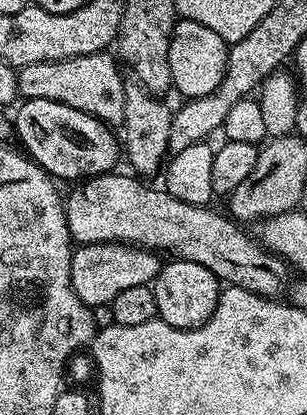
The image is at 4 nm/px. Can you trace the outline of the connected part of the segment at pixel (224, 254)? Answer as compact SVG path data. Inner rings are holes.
M109 172L107 174L98 174L94 178L90 178L79 183L77 190L72 190L66 194L66 201L64 204L64 211L68 213L68 227L72 233L73 243L85 246L86 244L98 244L99 242L124 242L129 246L143 247L145 250L151 252L163 252L168 256L175 256L187 262L194 264L202 264L202 268L206 268L210 272L214 272L214 276L224 286L237 286L238 288L246 288L246 292L254 292L263 298L271 298L273 300L279 299L285 293L286 287L290 281L290 267L284 259L277 254L272 254L266 247L260 245L259 241L251 233L246 234L227 213L215 214L212 208L208 206L199 206L198 204L185 204L182 200L174 200L174 196L170 196L167 190L157 188L155 190L152 184L141 180L139 177L133 176L131 173L120 174L121 172Z

